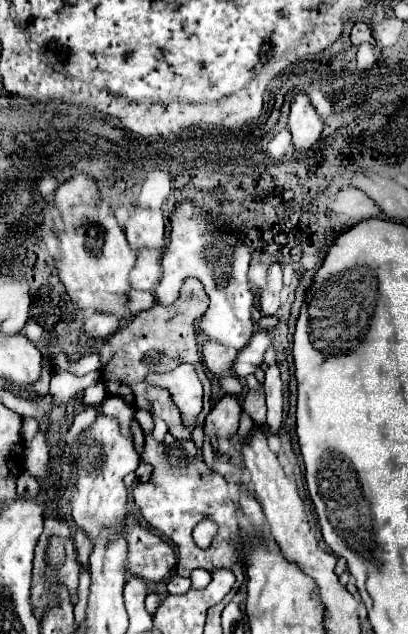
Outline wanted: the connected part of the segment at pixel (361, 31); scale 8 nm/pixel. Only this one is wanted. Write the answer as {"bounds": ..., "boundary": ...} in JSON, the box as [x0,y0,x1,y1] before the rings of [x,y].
{"bounds":[350,22,376,46],"boundary":[[[356,22],[354,24],[354,28],[352,28],[352,34],[350,34],[350,40],[352,40],[352,44],[354,46],[360,46],[360,44],[364,44],[364,42],[368,42],[368,44],[376,44],[374,42],[374,38],[372,38],[372,30],[370,30],[370,24],[366,24],[366,22]]]}

